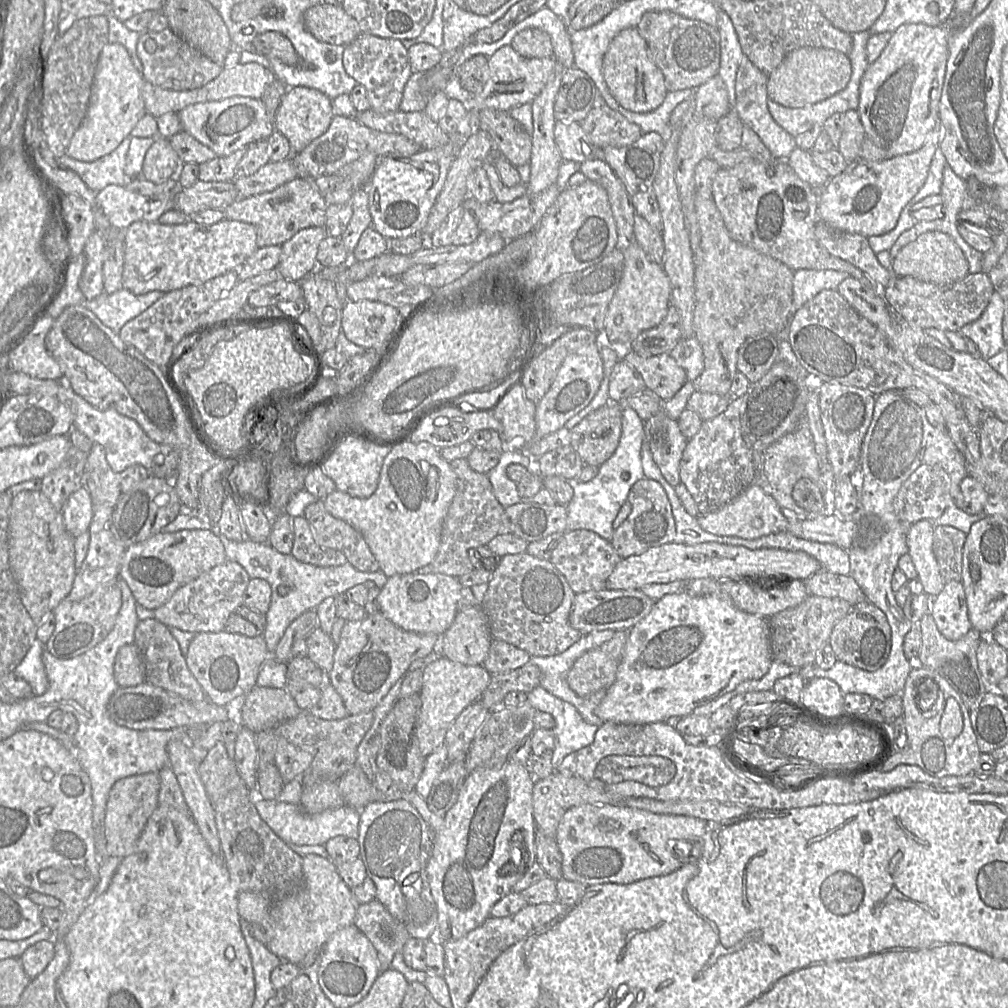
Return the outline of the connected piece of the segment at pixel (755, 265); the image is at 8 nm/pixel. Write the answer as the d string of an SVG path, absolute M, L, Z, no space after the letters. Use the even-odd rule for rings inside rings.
M696 195L695 213L700 229L701 261L694 256L694 336L700 343L704 368L693 382L696 391L729 396L737 371L738 351L746 339L761 334L777 335L787 328L792 315L793 274L781 261L748 247L729 235L712 198Z

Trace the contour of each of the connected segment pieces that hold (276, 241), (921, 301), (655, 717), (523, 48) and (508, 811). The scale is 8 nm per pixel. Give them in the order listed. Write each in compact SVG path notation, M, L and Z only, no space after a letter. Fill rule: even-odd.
M295 178L272 191L234 201L224 210L224 218L246 222L257 230L258 248L282 245L299 230L308 227L323 227L326 221L327 204L314 180Z
M969 273L963 280L936 285L913 277L893 277L882 289L882 296L892 311L910 324L924 330L959 331L976 321L989 304L994 286L987 273Z
M685 590L676 594L665 595L655 601L651 612L628 631L627 642L616 672L615 681L606 689L603 699L596 709L597 716L603 722L625 724L666 722L671 717L683 718L692 714L696 708L717 700L745 681L761 679L769 671L773 662L768 619L738 609L728 598L695 596Z
M527 28L516 34L510 46L527 58L547 58L553 56L550 36L539 28Z
M508 760L499 769L477 768L468 773L456 803L443 817L435 815L429 809L426 800L415 790L403 794L403 798L413 804L433 832L433 848L427 863L427 875L438 910L440 943L460 939L482 925L490 917L494 904L513 891L526 866L537 863L537 827L532 802L534 785L535 778L528 766ZM510 861L519 861L517 864L523 865L521 871L515 872L515 864L508 868Z

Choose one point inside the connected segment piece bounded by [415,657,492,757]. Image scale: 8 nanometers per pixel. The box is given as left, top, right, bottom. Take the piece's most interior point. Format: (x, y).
(448, 687)

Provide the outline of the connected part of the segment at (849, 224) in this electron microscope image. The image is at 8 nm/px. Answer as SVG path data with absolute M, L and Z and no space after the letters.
M939 124L915 152L878 162L859 158L850 163L843 173L831 178L822 189L818 189L818 219L835 229L867 238L890 232L897 225L904 207L924 185L941 138L942 127Z

